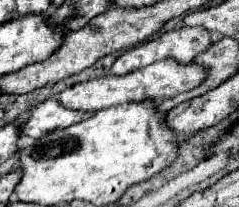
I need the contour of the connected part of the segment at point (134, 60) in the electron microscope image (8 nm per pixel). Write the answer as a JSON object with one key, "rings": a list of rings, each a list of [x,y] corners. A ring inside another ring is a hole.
{"rings":[[[181,27],[177,31],[163,33],[151,41],[145,41],[129,51],[125,51],[111,67],[111,75],[127,75],[149,63],[161,59],[177,59],[179,63],[189,63],[195,55],[203,53],[211,45],[211,35],[203,27]]]}

